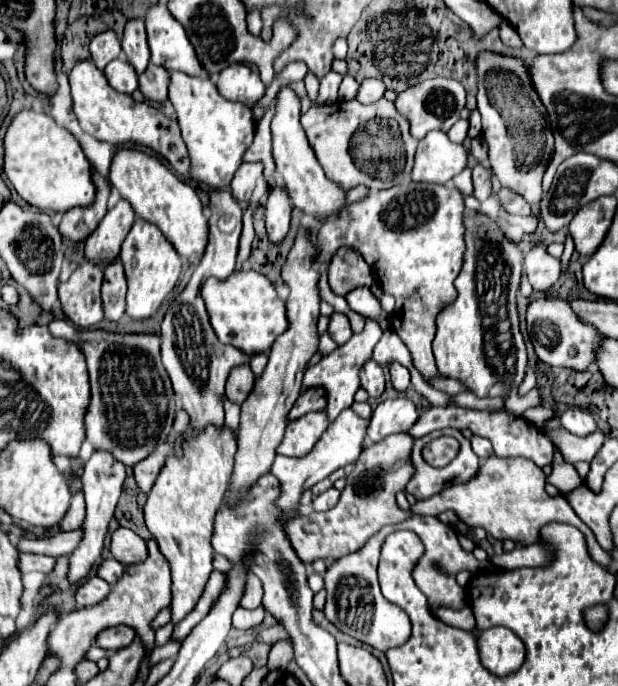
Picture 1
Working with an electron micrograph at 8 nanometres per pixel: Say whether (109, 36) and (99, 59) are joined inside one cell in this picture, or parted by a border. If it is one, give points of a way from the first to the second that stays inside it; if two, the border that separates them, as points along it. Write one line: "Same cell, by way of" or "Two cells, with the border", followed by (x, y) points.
Same cell, by way of (102, 55)

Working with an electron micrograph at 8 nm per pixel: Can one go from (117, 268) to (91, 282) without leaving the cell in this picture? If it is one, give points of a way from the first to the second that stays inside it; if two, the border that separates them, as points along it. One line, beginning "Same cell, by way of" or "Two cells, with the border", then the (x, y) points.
Two cells, with the border (104, 268), (104, 280), (102, 280), (101, 287), (102, 308), (104, 311), (104, 318)

